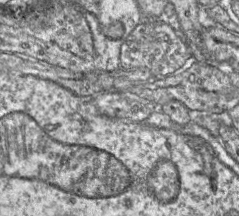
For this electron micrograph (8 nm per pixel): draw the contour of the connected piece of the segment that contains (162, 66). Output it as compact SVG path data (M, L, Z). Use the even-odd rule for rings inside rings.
M145 19L129 34L121 46L120 65L123 69L146 68L154 77L177 73L196 62L188 44L178 36L173 27L156 19Z

